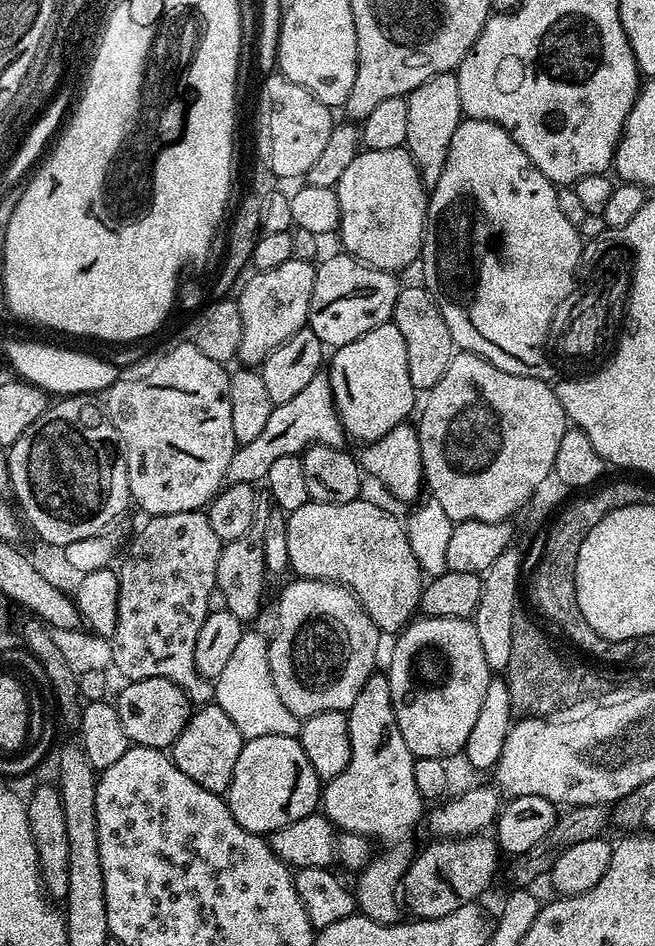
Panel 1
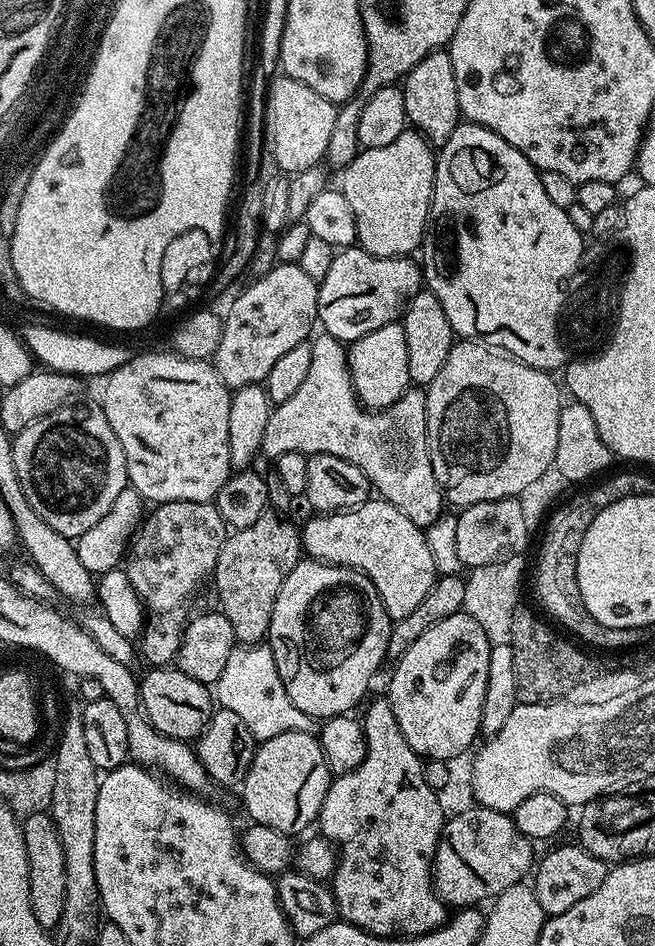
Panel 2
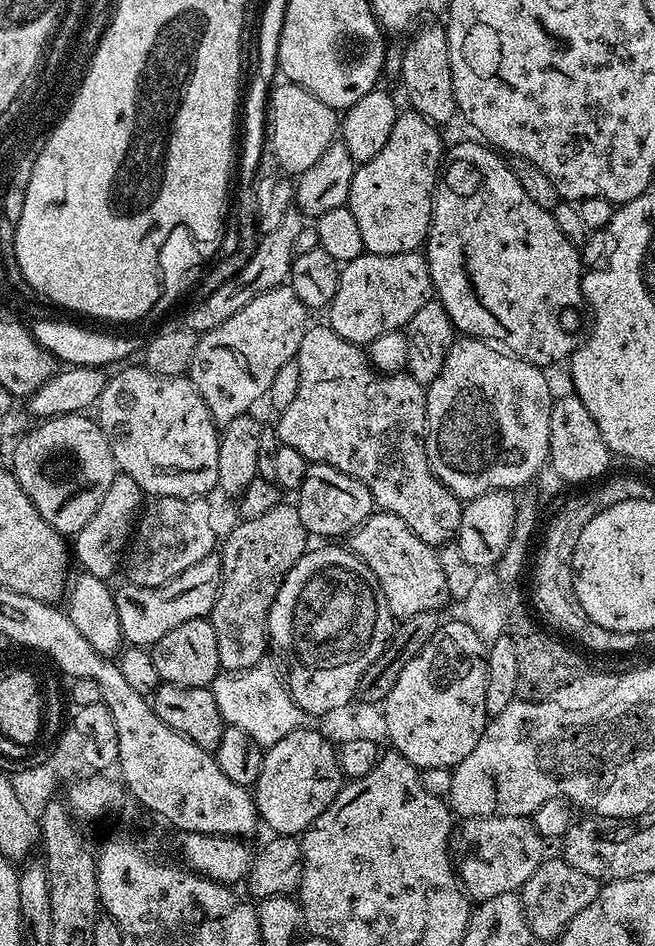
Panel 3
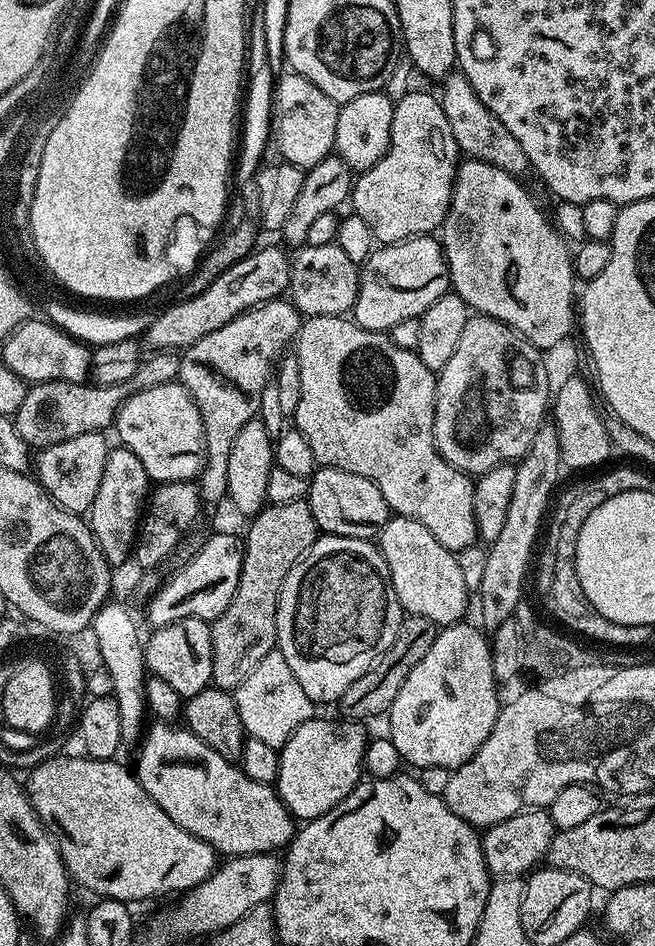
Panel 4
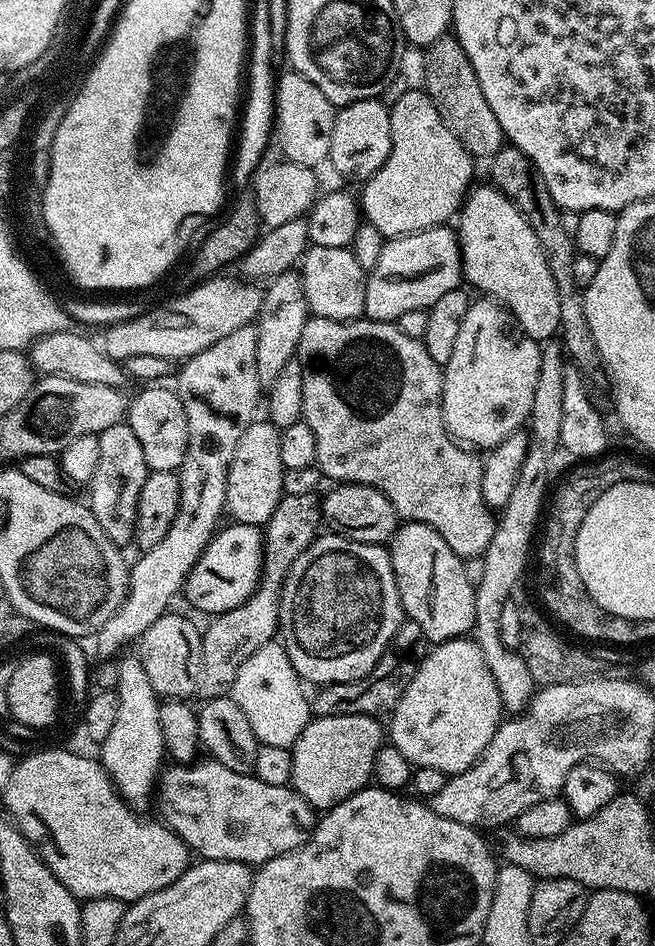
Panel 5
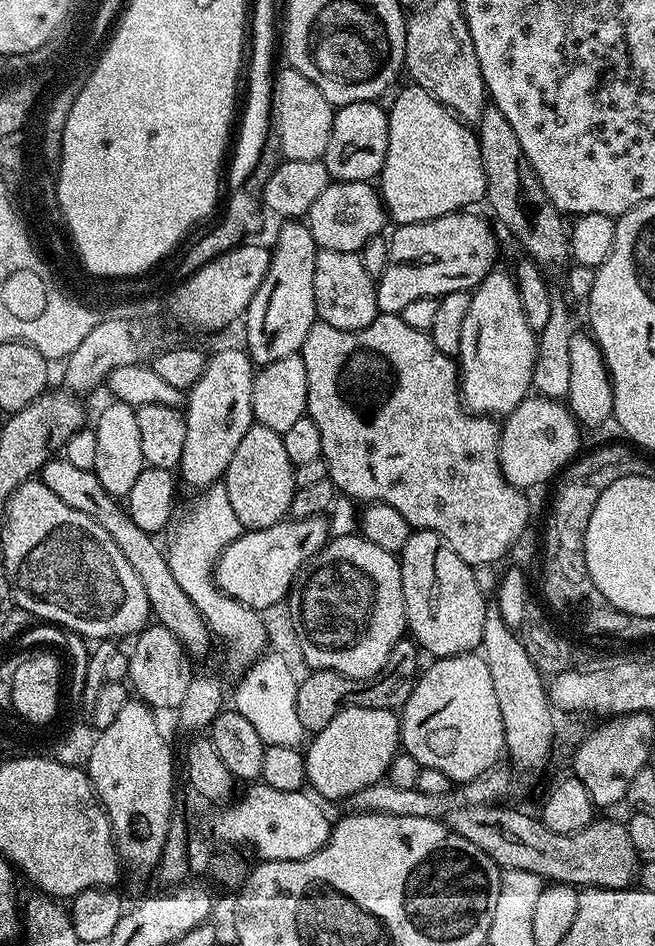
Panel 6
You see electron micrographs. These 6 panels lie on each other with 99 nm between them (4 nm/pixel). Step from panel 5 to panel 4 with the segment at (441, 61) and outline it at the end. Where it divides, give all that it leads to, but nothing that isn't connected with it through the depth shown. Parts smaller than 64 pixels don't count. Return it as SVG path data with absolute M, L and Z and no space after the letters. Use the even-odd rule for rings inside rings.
M463 74L445 76L439 88L438 99L446 114L446 122L450 122L457 149L467 159L481 160L490 166L498 166L498 170L506 170L517 178L523 177L524 171L529 171L526 150L522 150L522 146L518 146L514 139L514 134L510 134L510 130L506 130L506 126L502 126L502 122L498 122L498 118L494 118L490 110L486 110L486 106L478 98L478 94L474 94L470 82Z

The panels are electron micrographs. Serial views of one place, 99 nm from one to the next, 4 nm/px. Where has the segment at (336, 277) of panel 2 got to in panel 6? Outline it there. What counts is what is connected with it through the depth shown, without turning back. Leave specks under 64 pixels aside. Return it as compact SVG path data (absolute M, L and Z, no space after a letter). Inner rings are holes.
M461 210L458 212L448 212L445 216L439 216L433 220L423 220L422 222L414 222L413 224L401 224L395 230L396 233L391 233L388 242L388 261L386 262L386 270L382 270L382 274L376 280L376 307L384 314L399 314L406 305L416 301L418 298L437 298L450 294L451 292L466 292L476 287L484 281L488 273L493 271L496 260L496 236L492 233L492 228L480 216L475 216L475 211Z

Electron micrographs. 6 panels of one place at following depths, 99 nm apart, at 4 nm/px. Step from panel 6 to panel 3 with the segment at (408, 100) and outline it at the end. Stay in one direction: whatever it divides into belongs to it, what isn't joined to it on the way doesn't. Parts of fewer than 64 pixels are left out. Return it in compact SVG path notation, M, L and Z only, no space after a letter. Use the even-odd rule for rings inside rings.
M415 110L407 111L401 111L397 115L394 130L390 130L390 138L386 138L386 146L382 146L373 160L359 165L354 174L354 182L350 182L346 206L358 222L358 230L362 230L365 253L373 256L417 251L427 241L428 228L432 225L432 201L442 171L446 144L440 141L440 136L436 133L439 132L437 125Z

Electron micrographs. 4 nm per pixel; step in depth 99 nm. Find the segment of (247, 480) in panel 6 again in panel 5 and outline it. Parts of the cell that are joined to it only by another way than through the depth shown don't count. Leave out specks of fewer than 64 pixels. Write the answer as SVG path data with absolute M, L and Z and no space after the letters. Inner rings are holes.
M267 418L253 420L250 426L246 426L246 430L242 430L238 446L234 446L234 458L226 478L227 515L232 515L231 519L237 524L267 524L270 514L274 514L280 497L284 495L284 469L280 429L274 427Z

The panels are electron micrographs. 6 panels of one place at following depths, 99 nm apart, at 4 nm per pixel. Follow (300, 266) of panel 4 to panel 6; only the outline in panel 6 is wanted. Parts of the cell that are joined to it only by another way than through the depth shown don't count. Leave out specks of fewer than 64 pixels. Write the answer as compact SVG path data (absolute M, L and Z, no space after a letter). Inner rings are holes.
M320 250L317 251L314 262L314 302L316 303L317 317L323 323L334 326L338 330L362 330L374 322L378 314L376 307L376 280L362 266L359 255L354 252L343 252L342 250Z

